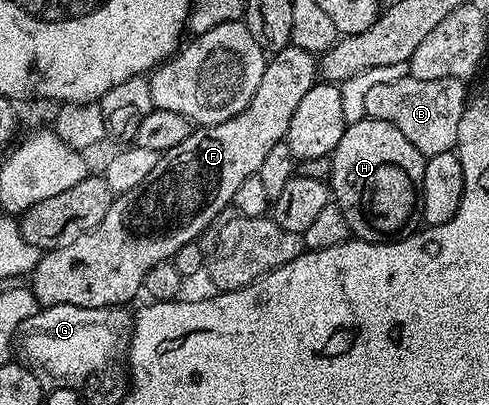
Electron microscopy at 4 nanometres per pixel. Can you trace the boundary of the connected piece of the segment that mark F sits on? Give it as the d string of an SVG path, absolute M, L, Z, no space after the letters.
M291 44L284 50L273 53L266 61L264 78L252 94L252 102L240 110L228 122L199 127L172 150L161 153L148 178L132 190L115 195L104 222L88 234L76 238L76 242L63 248L51 248L39 255L38 265L28 277L28 287L42 306L84 306L85 308L116 308L129 305L137 292L143 291L142 283L152 266L173 261L182 246L197 241L202 231L213 225L233 205L236 190L240 190L244 178L257 176L260 165L272 150L283 143L288 134L288 122L296 114L296 106L319 79L319 57L308 50L300 50Z

